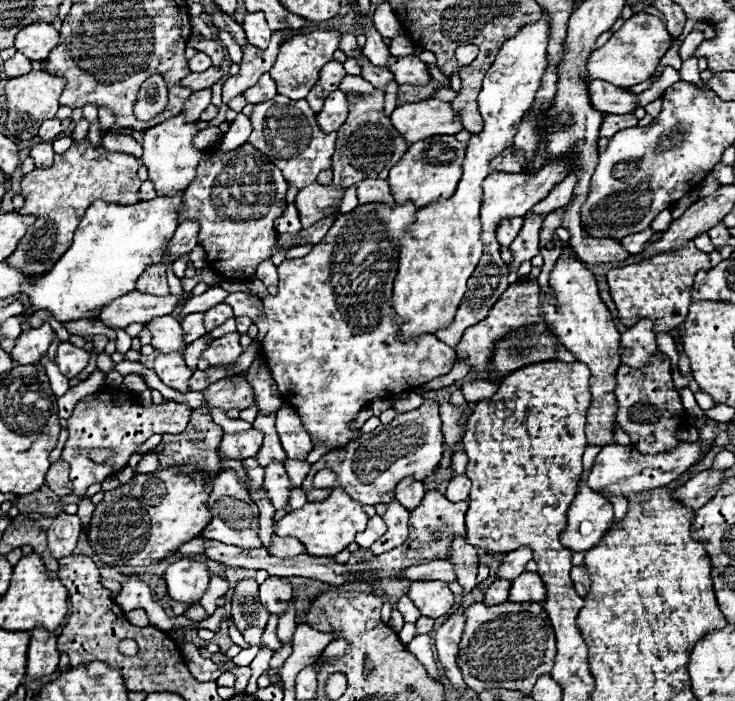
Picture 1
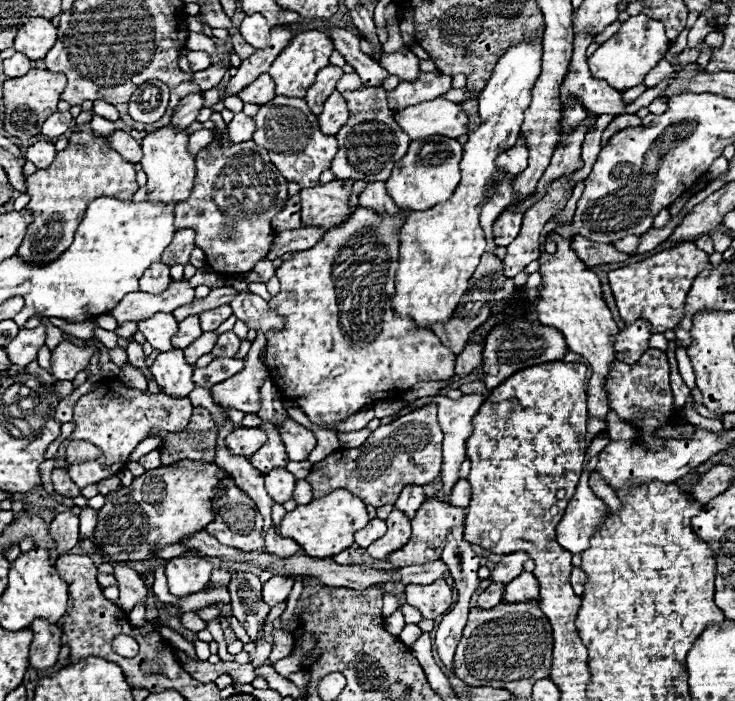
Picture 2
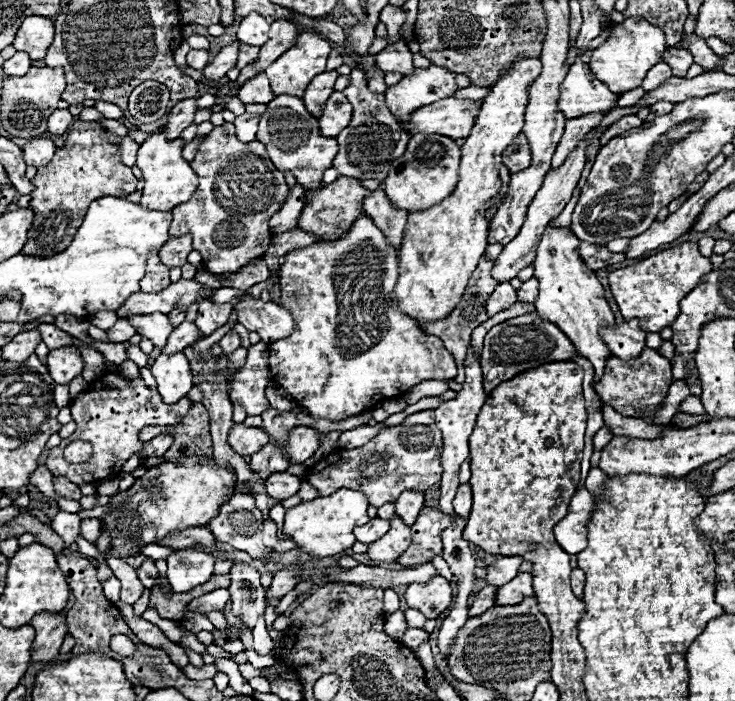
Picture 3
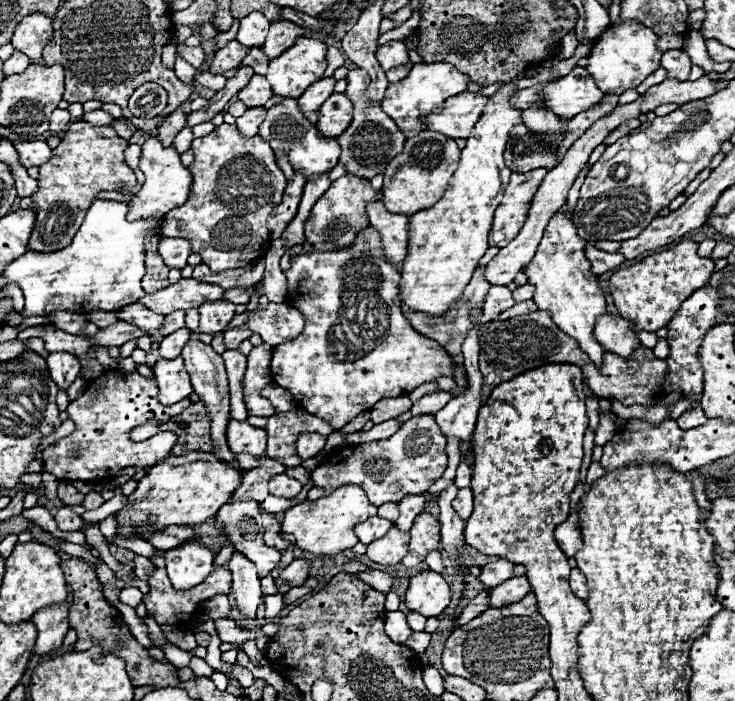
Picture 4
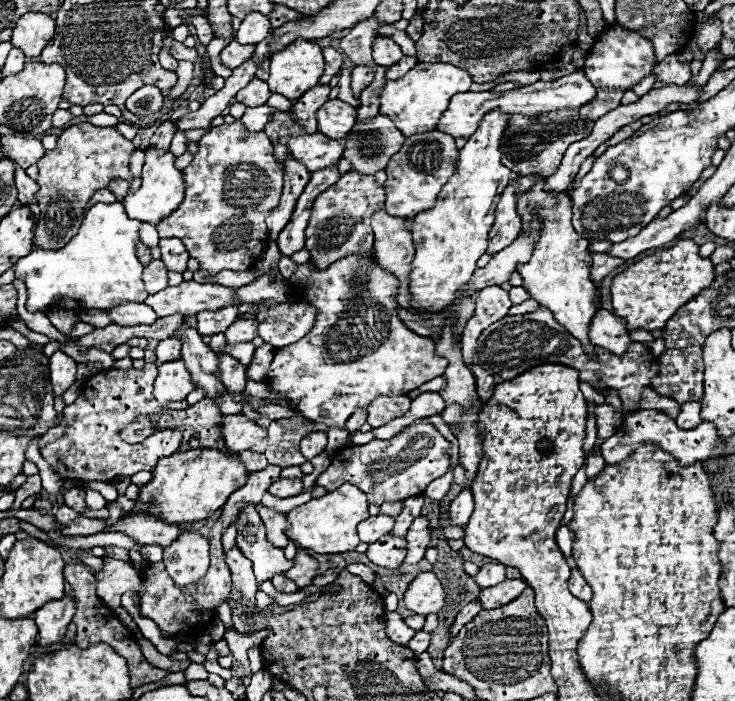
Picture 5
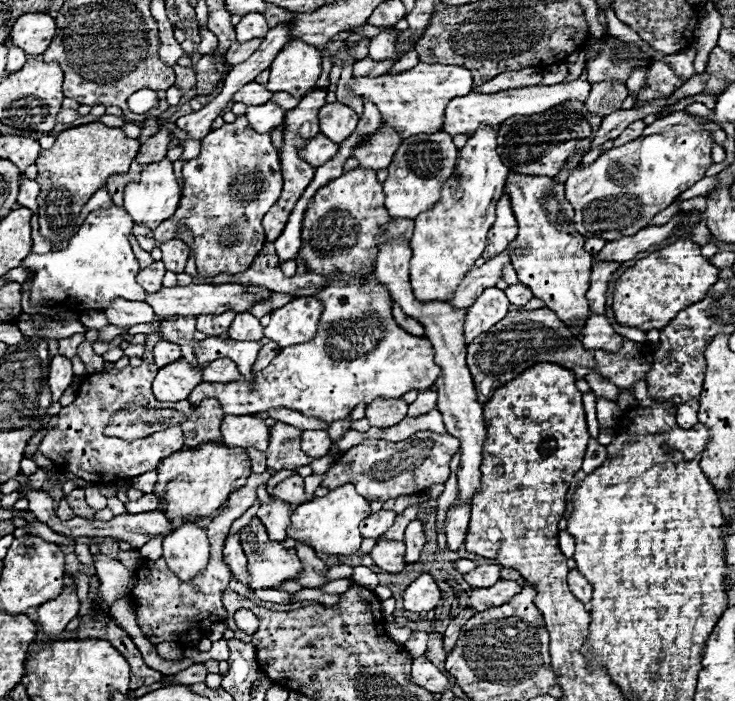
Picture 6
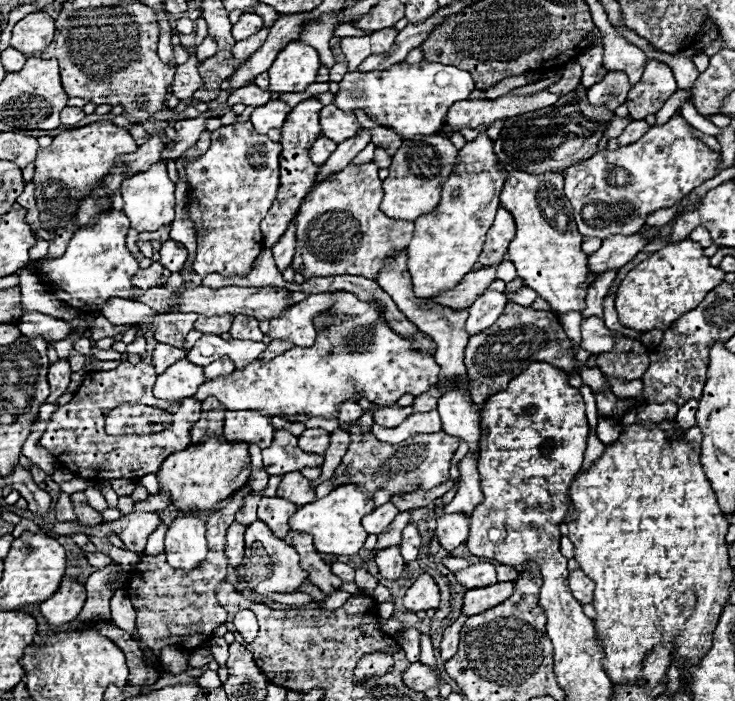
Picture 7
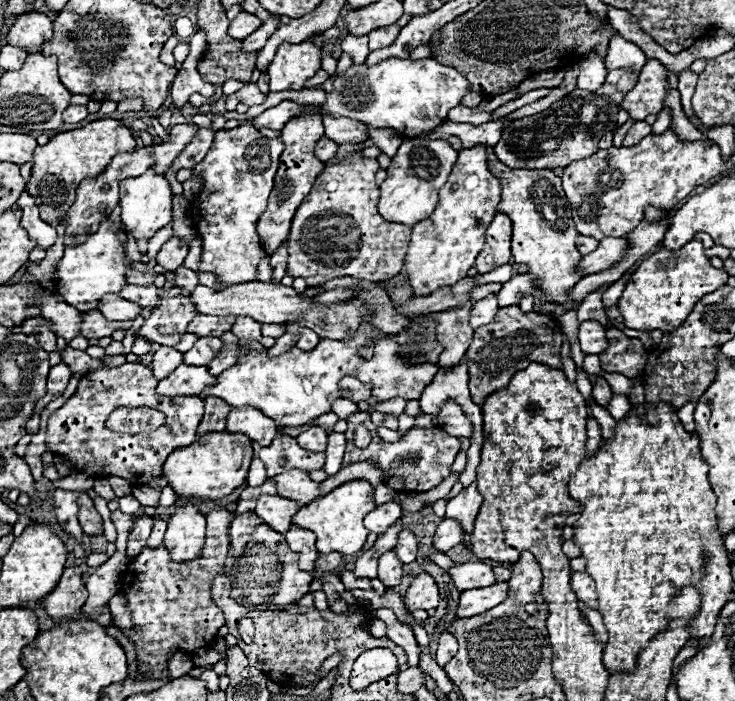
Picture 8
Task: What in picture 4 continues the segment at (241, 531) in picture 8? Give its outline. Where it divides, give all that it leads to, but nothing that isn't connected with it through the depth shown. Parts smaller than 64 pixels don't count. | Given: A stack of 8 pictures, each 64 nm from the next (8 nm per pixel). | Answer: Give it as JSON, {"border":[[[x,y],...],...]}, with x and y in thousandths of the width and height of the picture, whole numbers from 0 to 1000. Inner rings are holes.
{"border":[[[318,787],[310,807],[316,816],[316,845],[324,870],[332,876],[332,882],[348,882],[348,867],[354,862],[356,842],[346,805],[327,787]]]}

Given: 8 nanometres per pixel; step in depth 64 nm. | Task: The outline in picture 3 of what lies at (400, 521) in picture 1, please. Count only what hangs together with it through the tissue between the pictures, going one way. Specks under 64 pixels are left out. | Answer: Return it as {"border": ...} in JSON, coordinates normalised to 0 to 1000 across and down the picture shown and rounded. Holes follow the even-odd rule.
{"border":[[[544,739],[531,742],[531,756],[514,767],[514,773],[506,773],[501,779],[501,793],[512,802],[539,802],[558,776],[558,753],[552,753]]]}

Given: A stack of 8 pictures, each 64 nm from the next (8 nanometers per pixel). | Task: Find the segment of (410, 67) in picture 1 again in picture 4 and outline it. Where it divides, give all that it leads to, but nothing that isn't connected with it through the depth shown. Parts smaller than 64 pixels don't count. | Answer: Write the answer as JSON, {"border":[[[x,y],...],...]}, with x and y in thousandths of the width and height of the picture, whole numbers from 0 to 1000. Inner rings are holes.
{"border":[[[533,57],[533,60],[512,68],[512,83],[514,83],[514,88],[517,88],[517,94],[520,94],[522,100],[547,94],[547,91],[555,88],[552,66],[550,66],[547,60],[541,60],[541,57]]]}

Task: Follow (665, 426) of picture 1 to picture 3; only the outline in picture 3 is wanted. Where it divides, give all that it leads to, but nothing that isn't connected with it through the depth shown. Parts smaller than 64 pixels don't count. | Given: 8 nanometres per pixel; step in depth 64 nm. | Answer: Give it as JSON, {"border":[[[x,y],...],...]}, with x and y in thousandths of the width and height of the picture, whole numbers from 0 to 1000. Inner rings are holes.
{"border":[[[879,496],[871,502],[868,511],[863,514],[844,514],[838,508],[830,508],[824,514],[824,528],[816,542],[808,542],[805,551],[811,562],[819,568],[822,576],[830,576],[838,588],[846,593],[868,593],[868,585],[876,588],[890,588],[903,565],[909,562],[909,551],[914,545],[914,531],[912,531],[912,514],[898,508],[893,499]]]}

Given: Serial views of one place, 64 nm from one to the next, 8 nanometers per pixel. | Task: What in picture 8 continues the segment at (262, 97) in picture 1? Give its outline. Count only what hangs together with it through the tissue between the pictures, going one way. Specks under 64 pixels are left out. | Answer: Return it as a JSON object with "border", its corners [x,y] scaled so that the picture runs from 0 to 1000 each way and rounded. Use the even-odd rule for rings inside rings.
{"border":[[[337,117],[324,131],[313,134],[307,140],[307,160],[318,160],[321,148],[327,148],[327,146],[337,148],[337,151],[346,151],[346,148],[356,148],[359,143],[362,143],[362,134],[356,134],[346,117]]]}

